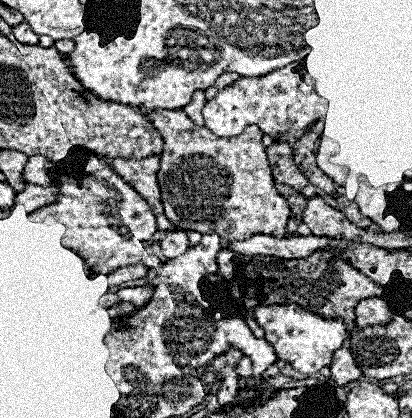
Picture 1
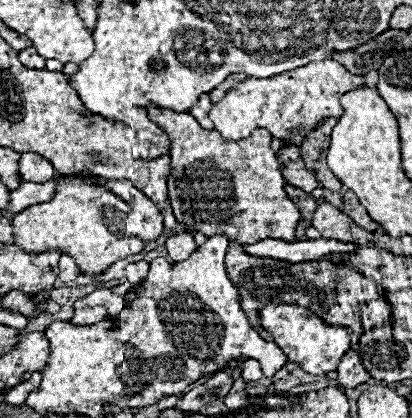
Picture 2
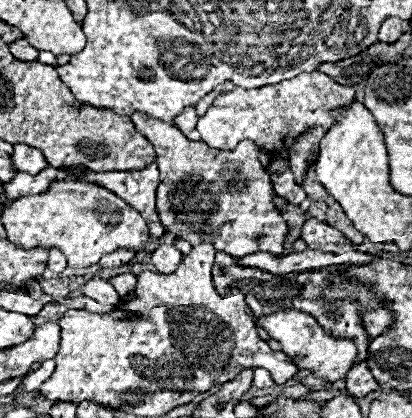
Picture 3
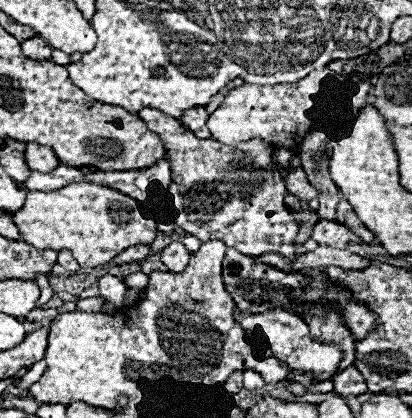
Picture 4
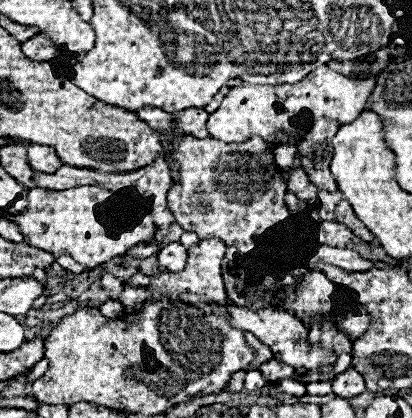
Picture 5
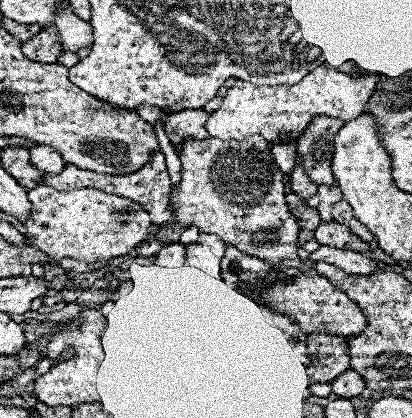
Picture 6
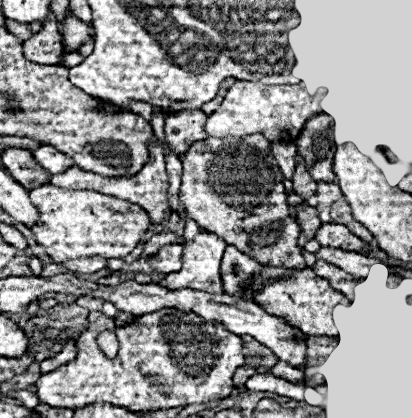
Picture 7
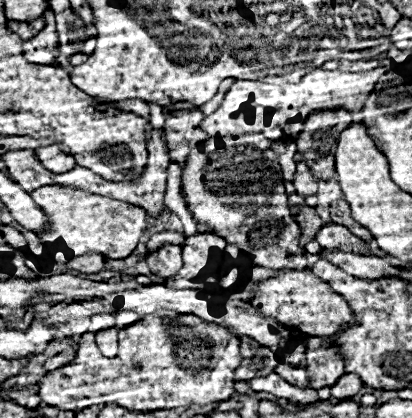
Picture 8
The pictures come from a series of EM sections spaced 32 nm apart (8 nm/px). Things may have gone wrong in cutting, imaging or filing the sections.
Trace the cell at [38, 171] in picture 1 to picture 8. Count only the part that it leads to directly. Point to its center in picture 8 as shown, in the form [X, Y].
[54, 158]

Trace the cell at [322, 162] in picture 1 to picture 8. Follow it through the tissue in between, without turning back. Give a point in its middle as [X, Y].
[409, 228]

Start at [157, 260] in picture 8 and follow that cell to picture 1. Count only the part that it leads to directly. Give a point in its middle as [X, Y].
[172, 244]

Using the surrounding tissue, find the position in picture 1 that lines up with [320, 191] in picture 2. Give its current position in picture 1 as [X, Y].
[312, 188]

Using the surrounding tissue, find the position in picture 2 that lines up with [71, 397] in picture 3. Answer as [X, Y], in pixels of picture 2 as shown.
[59, 409]

